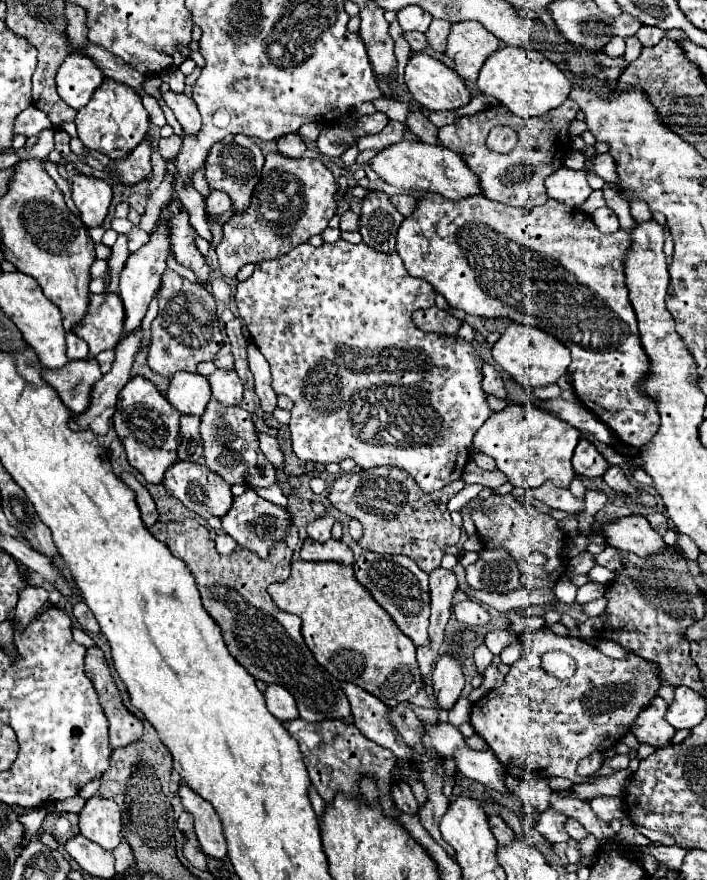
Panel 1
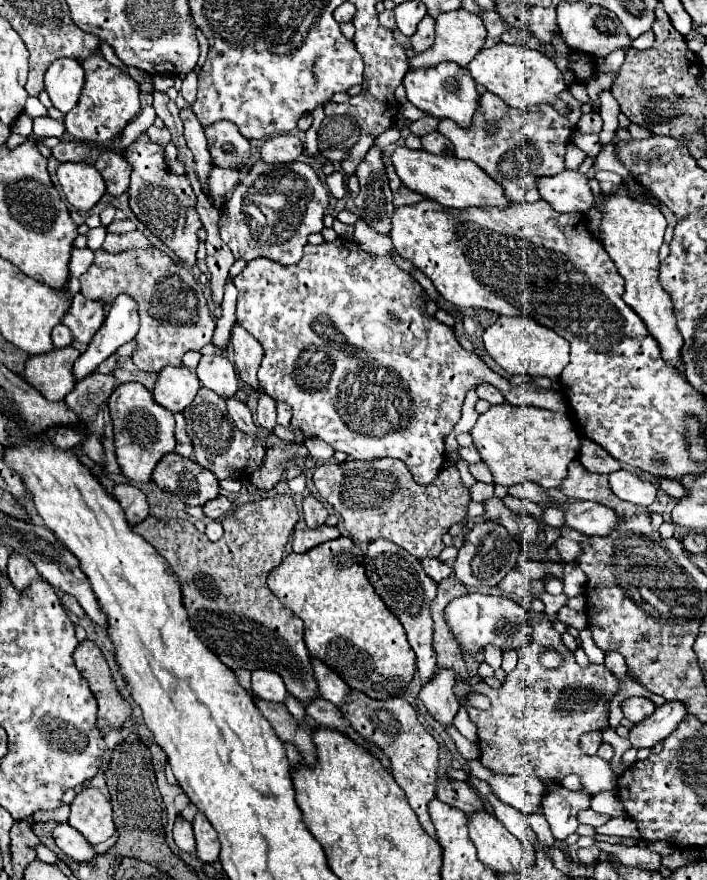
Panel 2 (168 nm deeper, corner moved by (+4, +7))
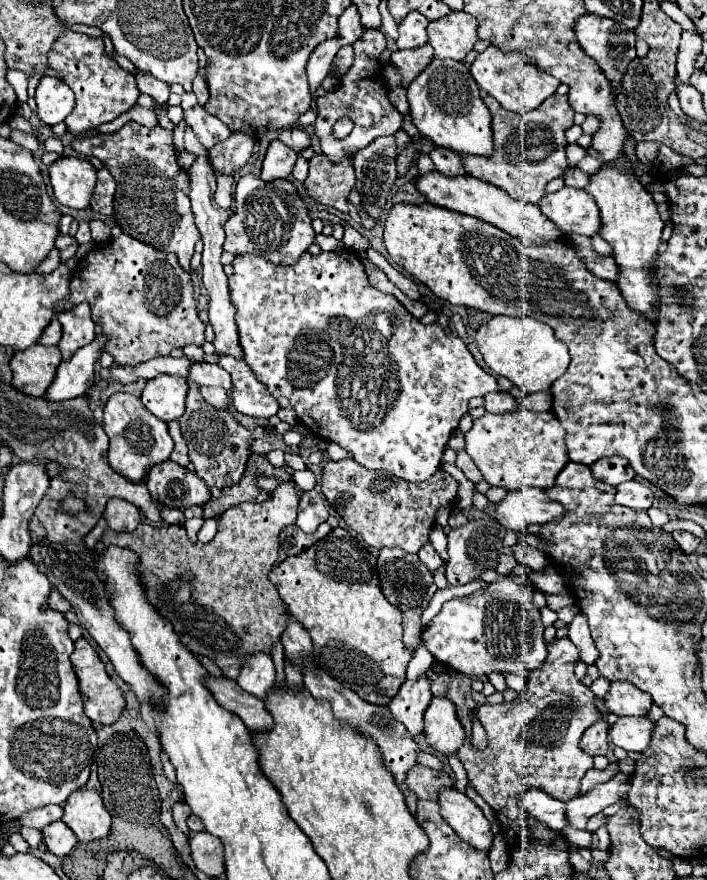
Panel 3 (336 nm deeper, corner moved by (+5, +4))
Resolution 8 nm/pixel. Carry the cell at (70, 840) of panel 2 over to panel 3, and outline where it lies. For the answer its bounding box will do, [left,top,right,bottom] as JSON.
[42,820,78,858]

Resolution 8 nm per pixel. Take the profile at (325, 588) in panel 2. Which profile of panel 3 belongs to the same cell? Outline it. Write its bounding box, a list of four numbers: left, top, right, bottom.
[268,528,412,704]

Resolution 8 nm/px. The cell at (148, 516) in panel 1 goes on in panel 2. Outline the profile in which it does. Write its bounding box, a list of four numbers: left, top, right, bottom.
[113,485,147,525]

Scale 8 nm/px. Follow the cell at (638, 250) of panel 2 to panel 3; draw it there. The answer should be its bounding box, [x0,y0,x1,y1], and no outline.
[586,164,664,326]

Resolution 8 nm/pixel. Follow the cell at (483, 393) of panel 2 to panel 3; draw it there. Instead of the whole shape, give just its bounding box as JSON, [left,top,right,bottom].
[484,392,518,414]

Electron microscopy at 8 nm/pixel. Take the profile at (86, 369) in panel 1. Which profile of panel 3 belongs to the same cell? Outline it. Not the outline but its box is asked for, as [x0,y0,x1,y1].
[12,344,62,398]

